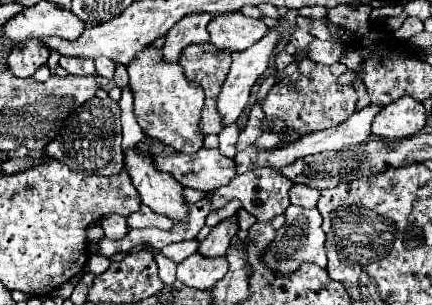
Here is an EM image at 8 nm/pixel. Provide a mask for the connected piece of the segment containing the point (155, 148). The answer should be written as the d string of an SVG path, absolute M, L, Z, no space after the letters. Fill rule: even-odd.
M145 137L143 141L139 141L137 149L143 155L151 155L155 167L159 171L167 171L169 175L173 175L173 179L183 183L183 187L193 187L193 189L207 193L207 191L219 189L221 185L227 185L235 177L235 161L223 157L219 153L219 149L205 149L203 147L195 155L185 155L185 153L179 153L179 151L171 151L171 147L167 147L165 143L159 143L151 137Z

